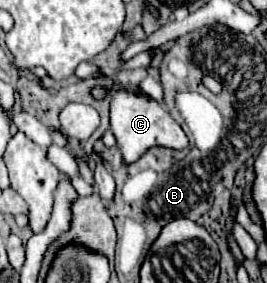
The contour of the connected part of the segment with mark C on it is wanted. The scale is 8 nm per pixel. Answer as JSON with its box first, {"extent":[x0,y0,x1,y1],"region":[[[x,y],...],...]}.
{"extent":[110,86,188,162],"region":[[[124,86],[112,92],[110,100],[110,130],[114,132],[118,144],[122,146],[124,162],[136,162],[148,148],[166,146],[174,150],[184,150],[188,146],[188,138],[184,130],[174,122],[174,118],[164,110],[160,102],[146,94],[136,94]]]}

